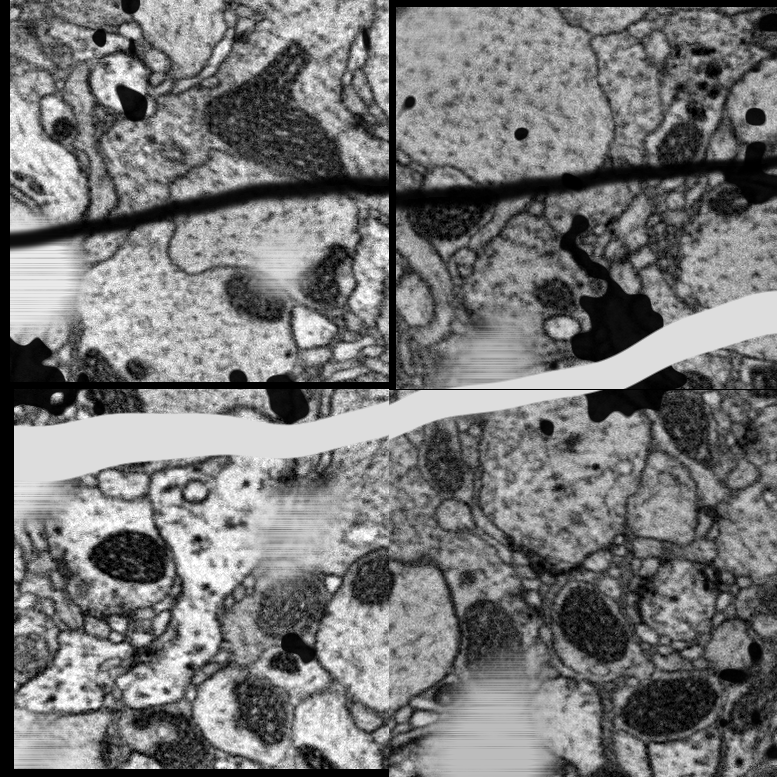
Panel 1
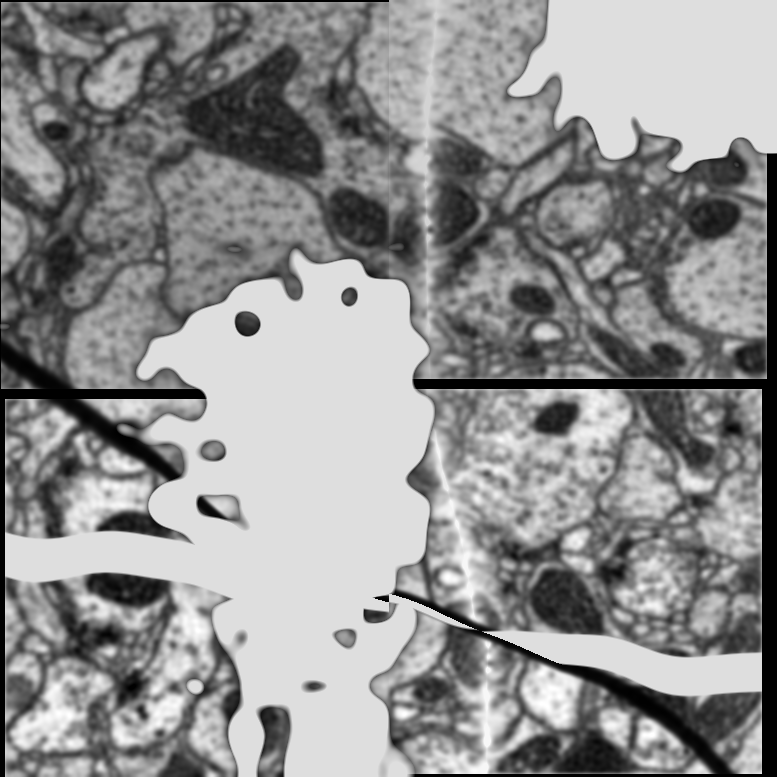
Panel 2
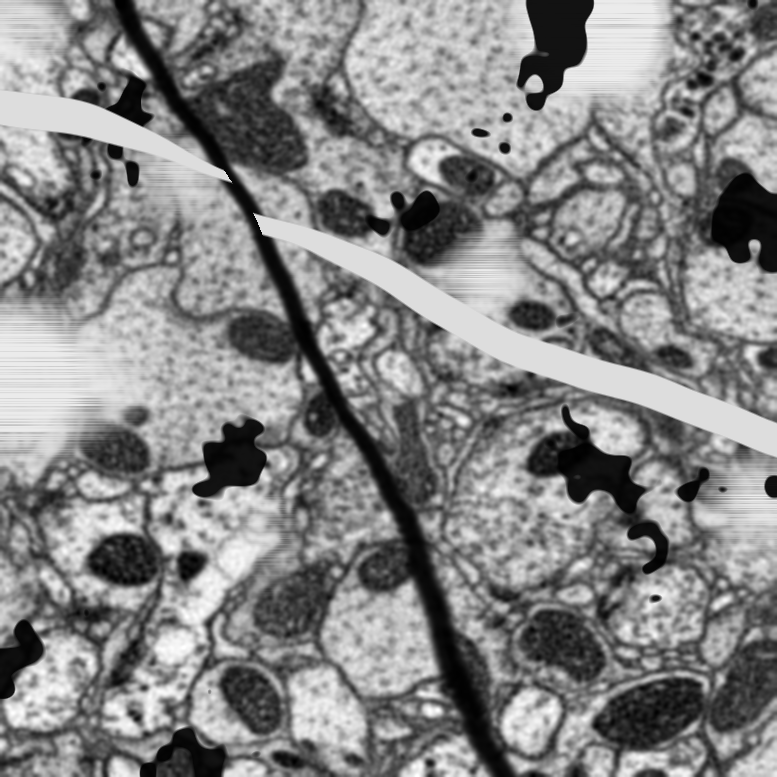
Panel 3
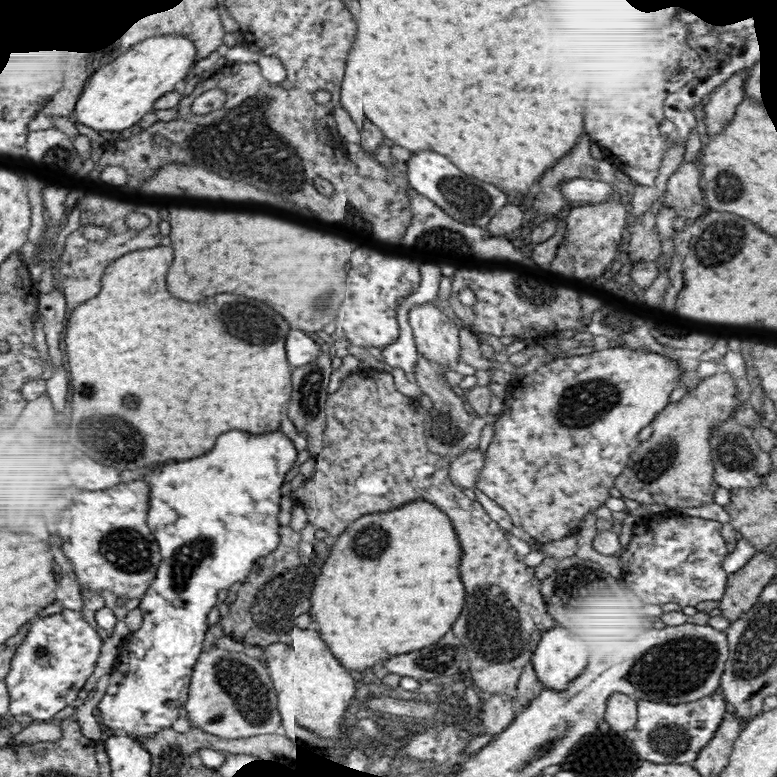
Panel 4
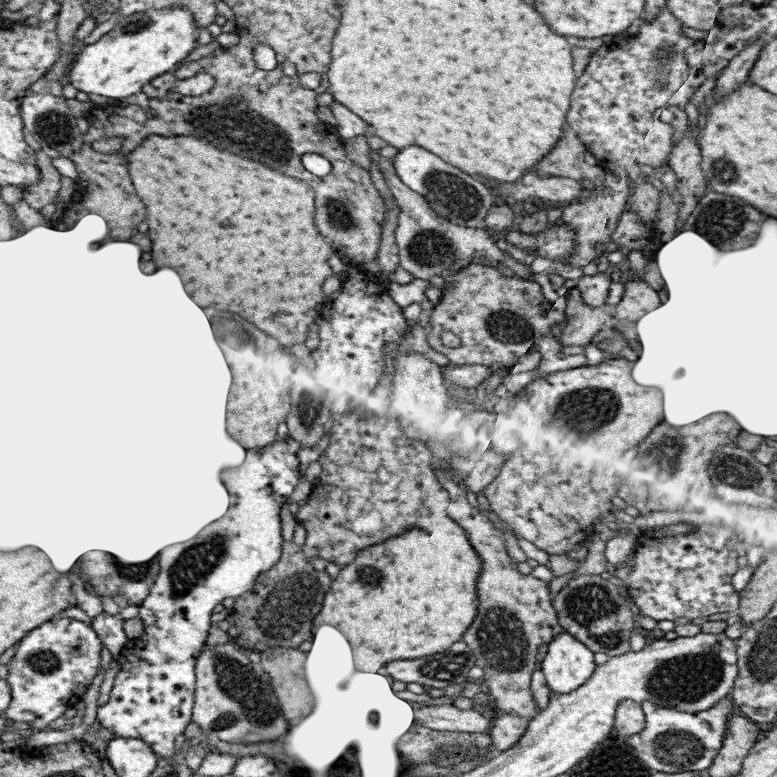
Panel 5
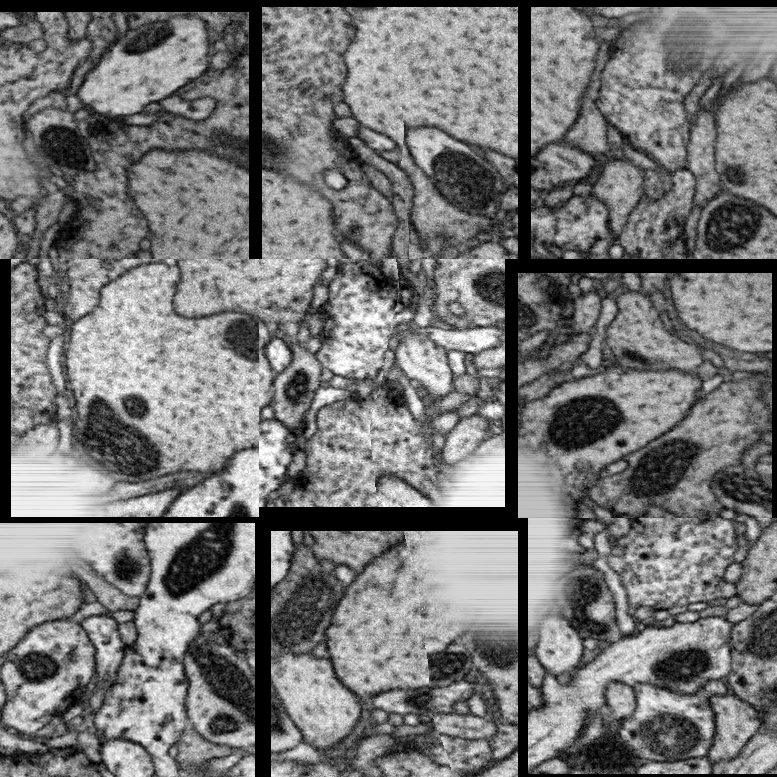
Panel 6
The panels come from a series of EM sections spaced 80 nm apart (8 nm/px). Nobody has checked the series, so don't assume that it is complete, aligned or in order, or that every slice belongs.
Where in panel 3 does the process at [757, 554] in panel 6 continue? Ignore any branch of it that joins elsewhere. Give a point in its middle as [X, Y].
[722, 634]

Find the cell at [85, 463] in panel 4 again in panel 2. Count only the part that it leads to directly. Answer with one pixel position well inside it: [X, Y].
[109, 459]

